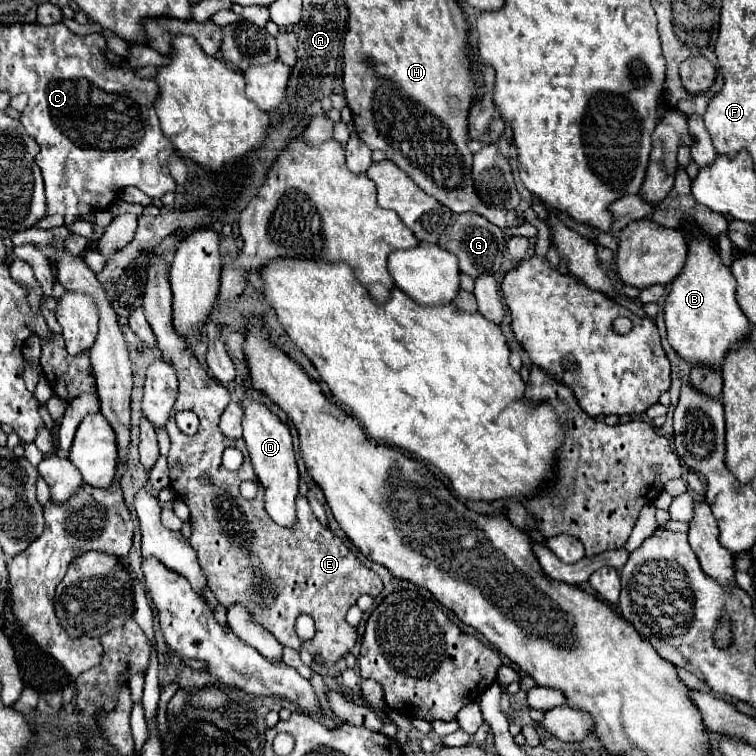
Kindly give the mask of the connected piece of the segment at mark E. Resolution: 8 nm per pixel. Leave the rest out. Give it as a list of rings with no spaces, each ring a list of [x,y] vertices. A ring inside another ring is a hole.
[[[160,259],[150,261],[150,269],[148,269],[148,281],[146,281],[146,297],[144,297],[144,313],[146,319],[158,339],[158,347],[162,349],[162,357],[166,357],[166,361],[170,361],[176,369],[180,387],[178,387],[178,399],[172,407],[172,415],[166,423],[166,431],[170,435],[170,453],[168,453],[168,465],[170,465],[170,485],[176,491],[176,495],[188,505],[190,509],[190,525],[192,525],[192,535],[190,535],[190,545],[198,555],[198,563],[200,569],[204,571],[206,583],[210,587],[210,591],[216,595],[216,599],[224,605],[230,607],[232,603],[242,603],[260,625],[264,625],[278,641],[280,645],[292,647],[292,649],[306,649],[310,655],[320,655],[324,663],[336,663],[340,657],[344,657],[358,641],[358,631],[356,627],[346,623],[346,611],[356,603],[356,599],[360,595],[380,595],[382,591],[382,581],[380,577],[370,571],[346,545],[344,541],[330,531],[328,527],[324,527],[312,513],[310,503],[304,495],[298,495],[296,499],[296,525],[294,527],[280,527],[272,521],[272,517],[266,513],[264,509],[264,489],[262,485],[258,485],[258,495],[252,501],[246,501],[240,497],[240,483],[242,481],[256,481],[254,475],[254,467],[250,463],[248,451],[246,451],[246,443],[244,439],[228,439],[220,433],[218,429],[218,417],[222,415],[222,411],[226,409],[226,405],[230,403],[230,393],[224,385],[220,385],[214,377],[210,377],[194,359],[192,349],[186,349],[186,345],[182,345],[182,341],[178,341],[178,335],[174,333],[172,327],[172,291],[170,291],[170,283],[168,283],[168,271],[166,271],[166,263]],[[178,411],[194,411],[200,419],[200,427],[196,431],[196,435],[184,435],[174,421],[174,413]],[[234,445],[244,453],[244,465],[238,471],[228,471],[222,465],[222,451]],[[210,473],[212,475],[212,483],[210,485],[200,485],[200,475]],[[308,613],[314,623],[316,623],[316,635],[308,641],[302,641],[296,635],[296,619],[298,615]]]

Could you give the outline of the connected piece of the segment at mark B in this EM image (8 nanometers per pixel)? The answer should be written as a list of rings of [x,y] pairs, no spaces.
[[[692,237],[688,243],[688,259],[682,273],[672,281],[672,289],[664,301],[664,323],[672,349],[692,365],[720,367],[722,359],[738,341],[746,339],[750,323],[734,297],[736,279],[706,237]]]

